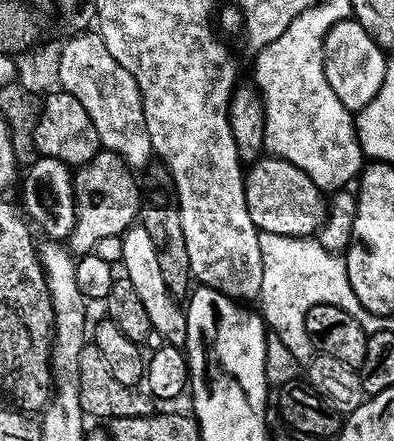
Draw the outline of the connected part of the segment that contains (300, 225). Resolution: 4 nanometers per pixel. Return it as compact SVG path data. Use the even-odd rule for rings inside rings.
M267 154L259 157L249 164L246 175L246 204L248 213L259 231L268 233L280 233L284 237L293 235L313 236L326 219L326 204L322 188L317 187L296 165L292 165L283 159L277 159L275 155Z

